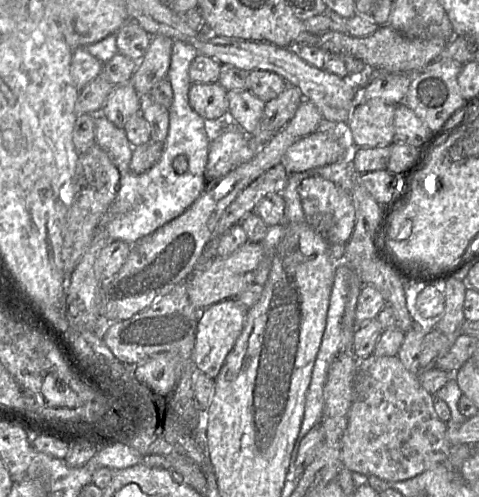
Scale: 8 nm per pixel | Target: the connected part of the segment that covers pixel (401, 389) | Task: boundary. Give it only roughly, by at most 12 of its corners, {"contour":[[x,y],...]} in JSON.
{"contour":[[398,356],[358,361],[341,461],[405,481],[448,426]]}

